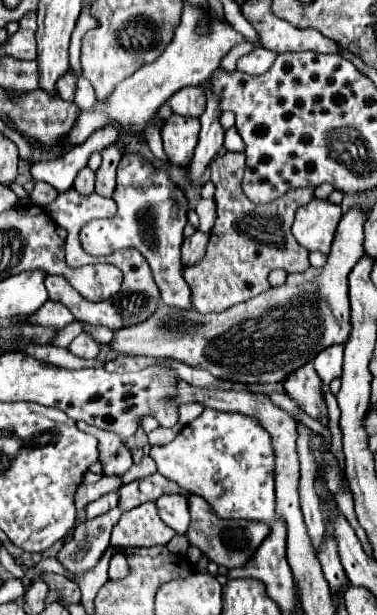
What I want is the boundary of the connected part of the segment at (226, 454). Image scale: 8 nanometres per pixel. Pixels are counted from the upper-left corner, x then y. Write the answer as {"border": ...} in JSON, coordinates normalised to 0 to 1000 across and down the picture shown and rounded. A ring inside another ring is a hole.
{"border":[[[541,665],[531,678],[520,678],[509,688],[499,688],[462,717],[403,727],[398,743],[419,756],[419,769],[440,772],[446,779],[467,782],[477,792],[541,808],[568,834],[589,844],[679,844],[721,854],[732,847],[727,841],[727,737],[716,724],[716,707],[684,691],[679,681],[663,681],[653,675],[610,675],[594,668]]]}

